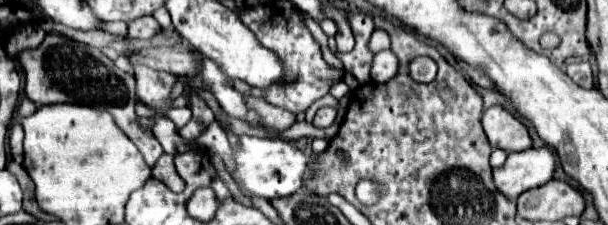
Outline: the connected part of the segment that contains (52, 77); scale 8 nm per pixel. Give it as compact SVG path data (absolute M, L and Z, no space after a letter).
M47 34L41 48L25 52L19 56L19 62L25 68L25 94L35 104L57 104L57 102L73 102L95 108L105 108L117 122L117 126L135 142L145 162L153 166L157 158L163 154L157 138L143 130L137 122L135 114L135 78L131 74L121 72L113 60L109 60L101 50L79 44L61 34Z

